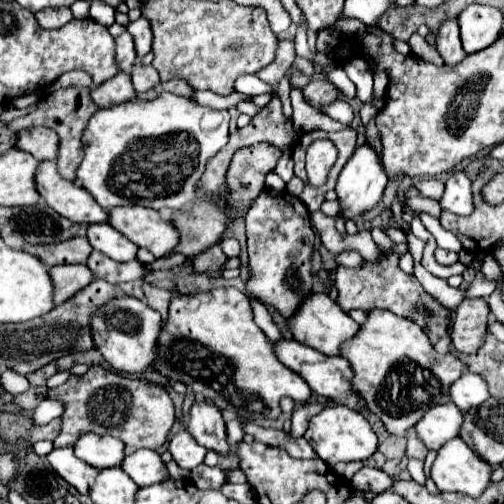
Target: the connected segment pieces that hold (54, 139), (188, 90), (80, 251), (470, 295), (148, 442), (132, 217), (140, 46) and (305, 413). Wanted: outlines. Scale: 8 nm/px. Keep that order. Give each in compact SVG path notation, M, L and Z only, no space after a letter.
M35 127L21 131L17 147L23 147L39 161L55 161L59 155L59 135L47 127Z
M171 79L167 83L159 83L155 89L147 91L147 93L139 93L137 97L139 99L155 99L163 91L169 91L169 93L175 93L175 95L183 95L183 97L191 97L193 95L193 87L187 81L183 81L183 79Z
M73 237L69 241L51 245L27 245L27 249L43 259L49 267L65 264L86 264L93 248L86 237Z
M473 261L473 267L477 271L477 277L475 281L465 289L465 297L467 299L475 299L475 297L489 297L493 291L495 291L495 283L493 281L487 281L483 275L481 275L481 263Z
M91 365L83 377L69 377L61 387L49 389L49 399L65 405L61 415L61 431L53 441L55 447L71 447L85 433L111 435L127 443L127 455L137 449L159 449L175 421L173 401L165 389L143 379L129 379L101 365Z
M115 207L109 213L109 223L155 257L163 257L179 245L177 227L171 221L163 221L155 209Z
M139 17L137 21L131 21L127 25L127 31L133 35L135 39L135 49L137 49L137 57L143 57L145 53L151 51L151 43L153 43L153 33L151 33L151 25L145 17Z
M305 403L303 407L297 407L297 409L293 411L293 417L291 417L291 421L293 421L291 435L293 435L293 437L301 437L301 435L305 433L305 429L307 429L309 419L311 419L313 415L317 415L319 409L321 409L321 407L315 405L315 403Z

